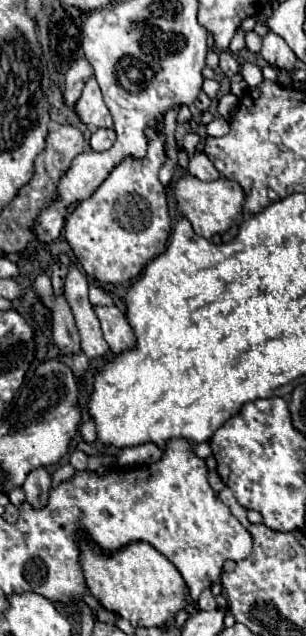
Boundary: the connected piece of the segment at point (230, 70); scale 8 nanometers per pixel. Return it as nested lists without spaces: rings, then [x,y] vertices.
[[[221,50],[221,52],[219,52],[219,68],[221,68],[221,70],[225,72],[225,76],[229,76],[229,78],[233,78],[233,76],[239,72],[237,60],[235,60],[233,54],[227,52],[227,50]]]

